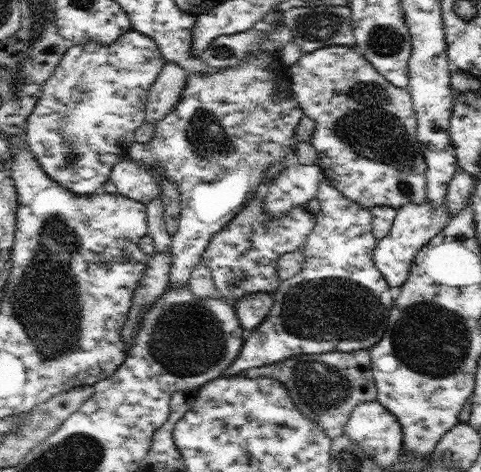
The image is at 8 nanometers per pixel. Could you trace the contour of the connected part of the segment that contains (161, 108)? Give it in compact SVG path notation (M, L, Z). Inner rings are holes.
M166 62L162 66L148 94L144 123L155 125L175 107L185 90L188 76L187 71L175 62Z

